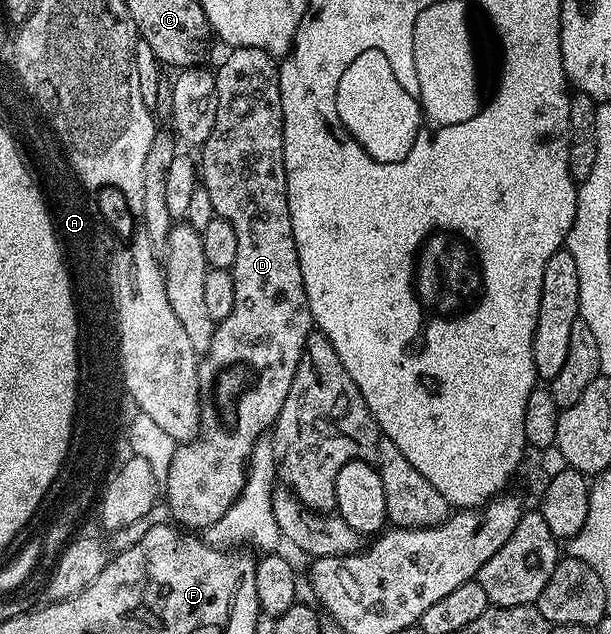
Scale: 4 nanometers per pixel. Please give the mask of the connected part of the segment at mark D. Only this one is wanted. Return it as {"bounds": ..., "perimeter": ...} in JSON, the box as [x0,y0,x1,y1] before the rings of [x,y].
{"bounds":[165,47,313,531],"perimeter":[[[235,47],[228,53],[231,54],[220,63],[219,69],[214,70],[217,89],[217,115],[214,120],[213,131],[210,132],[207,141],[201,146],[201,152],[203,152],[201,184],[205,187],[205,191],[209,191],[209,199],[213,203],[215,215],[230,223],[233,231],[237,234],[237,259],[230,269],[233,279],[233,311],[229,311],[226,319],[216,324],[213,339],[199,362],[199,432],[190,441],[182,442],[176,448],[173,463],[169,463],[169,475],[165,482],[165,488],[167,488],[165,504],[170,509],[170,516],[187,531],[207,530],[211,524],[217,522],[217,519],[221,519],[225,511],[229,510],[230,505],[238,499],[247,479],[248,461],[254,444],[257,443],[259,437],[264,436],[274,426],[277,415],[281,411],[281,403],[285,403],[285,395],[289,395],[289,387],[293,385],[293,375],[297,371],[297,363],[301,359],[301,351],[305,347],[307,336],[313,331],[311,312],[305,295],[305,283],[301,279],[301,263],[297,259],[297,247],[293,239],[293,227],[291,226],[289,203],[287,202],[279,65],[276,58],[272,57],[270,53],[257,47]]]}

